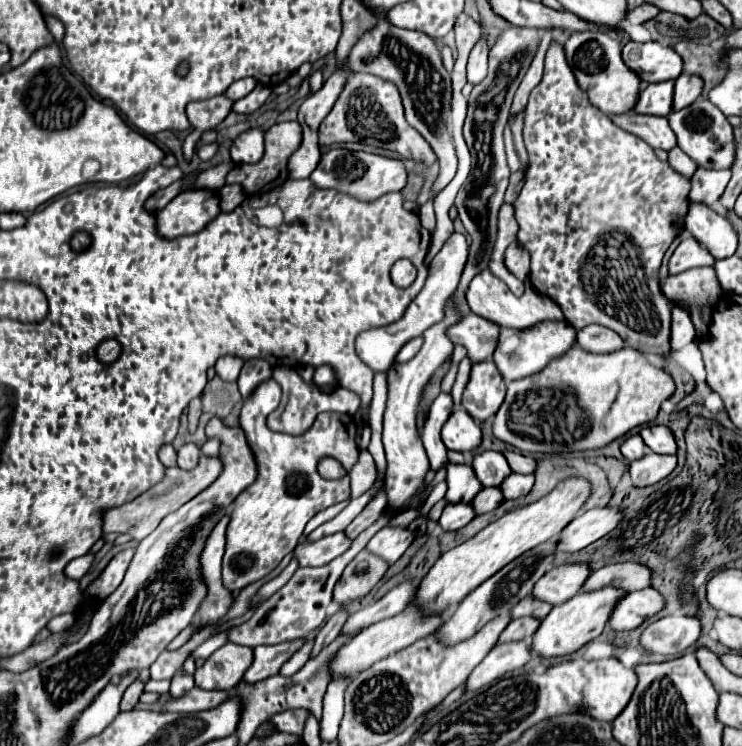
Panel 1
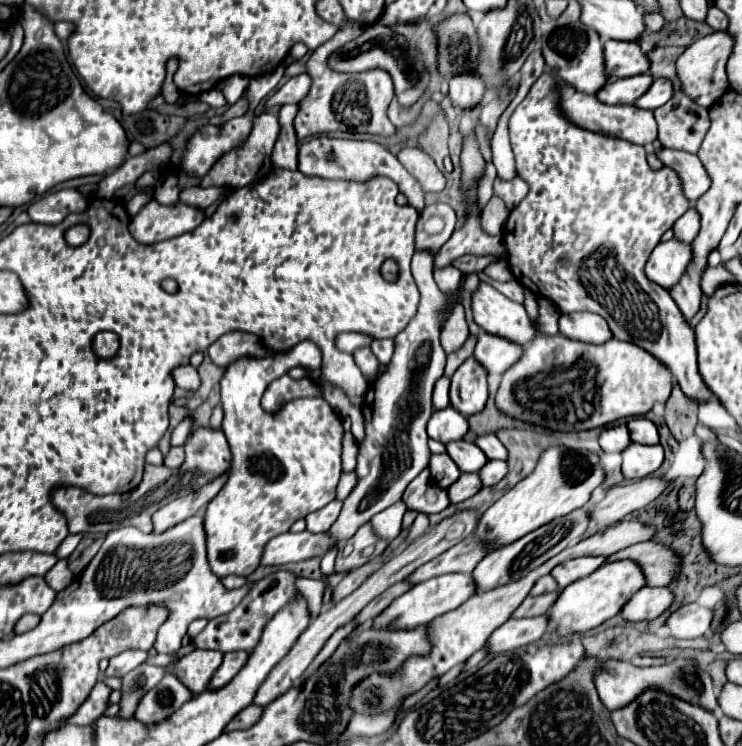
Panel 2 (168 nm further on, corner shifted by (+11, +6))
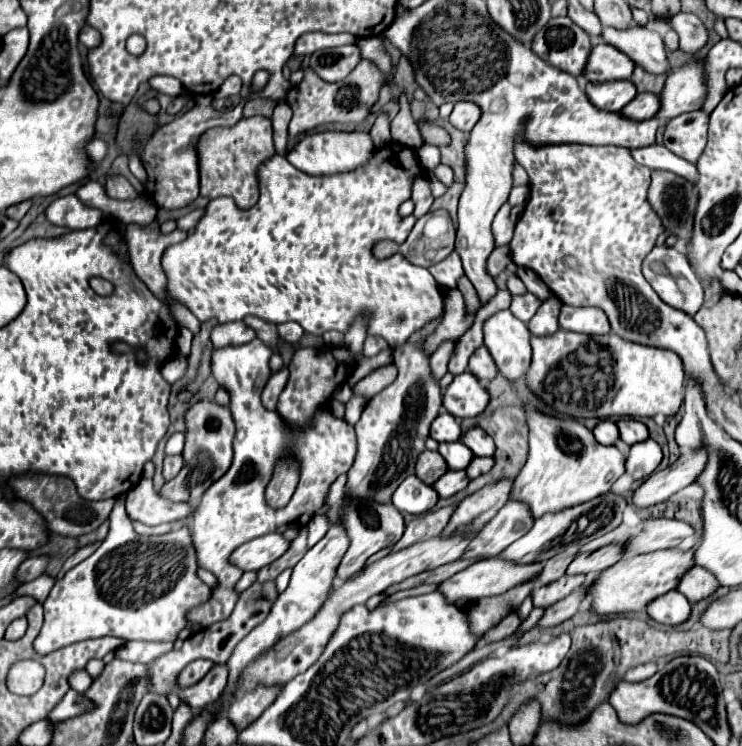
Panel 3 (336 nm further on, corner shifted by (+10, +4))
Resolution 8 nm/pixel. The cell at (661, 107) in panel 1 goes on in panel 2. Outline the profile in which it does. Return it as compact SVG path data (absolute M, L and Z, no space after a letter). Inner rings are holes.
M636 75L626 79L616 79L606 83L596 97L606 105L632 105L638 97L642 97L652 85L650 75Z

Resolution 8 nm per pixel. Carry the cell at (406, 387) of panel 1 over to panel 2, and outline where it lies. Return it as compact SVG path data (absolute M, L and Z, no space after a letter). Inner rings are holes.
M448 265L448 267L436 267L434 269L434 279L436 279L438 287L444 293L452 293L452 291L456 291L456 285L460 283L462 273L460 273L460 269L456 269L452 265Z

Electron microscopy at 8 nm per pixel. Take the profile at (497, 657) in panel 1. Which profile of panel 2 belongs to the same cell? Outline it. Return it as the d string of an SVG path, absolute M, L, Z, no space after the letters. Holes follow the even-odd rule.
M538 615L530 619L508 619L490 635L490 653L506 653L528 643L536 643L546 631L548 615Z

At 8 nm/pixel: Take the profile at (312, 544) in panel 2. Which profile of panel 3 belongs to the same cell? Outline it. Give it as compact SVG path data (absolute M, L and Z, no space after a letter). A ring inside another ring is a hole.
M269 533L235 549L231 555L231 563L243 571L259 571L279 559L289 549L289 545L291 543L283 535Z

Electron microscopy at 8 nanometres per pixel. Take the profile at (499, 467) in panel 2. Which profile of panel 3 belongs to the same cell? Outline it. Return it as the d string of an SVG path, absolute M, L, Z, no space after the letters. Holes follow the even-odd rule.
M475 457L473 459L473 465L469 465L469 469L465 471L469 475L469 479L477 479L479 475L483 473L489 473L489 469L493 469L495 465L495 459L485 459L485 457Z

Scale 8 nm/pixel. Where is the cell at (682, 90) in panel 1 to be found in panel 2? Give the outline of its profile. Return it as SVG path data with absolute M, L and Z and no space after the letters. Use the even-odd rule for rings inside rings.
M656 79L652 87L634 105L640 109L654 111L656 107L662 107L672 97L672 93L674 89L672 89L672 83L668 83L668 79Z

